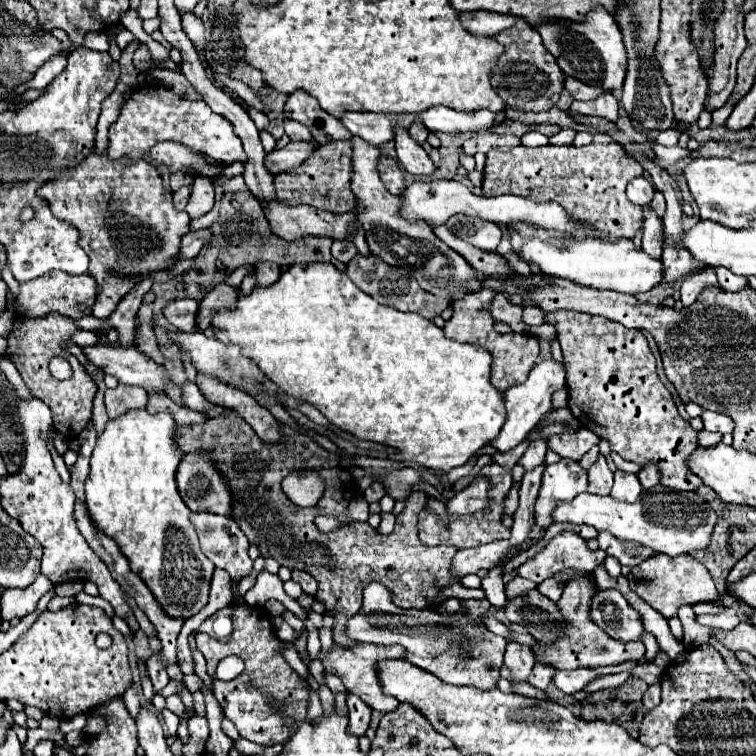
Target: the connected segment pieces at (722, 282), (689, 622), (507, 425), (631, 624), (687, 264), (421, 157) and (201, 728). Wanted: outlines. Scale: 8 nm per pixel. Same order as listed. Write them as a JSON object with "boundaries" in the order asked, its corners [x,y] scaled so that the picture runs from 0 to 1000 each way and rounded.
{"boundaries":[[[[942,353],[948,362],[951,377],[956,384],[974,386],[989,377],[989,369],[984,365],[970,362],[959,353]]],[[[905,802],[897,810],[897,817],[899,817],[902,831],[905,831],[905,847],[902,847],[902,852],[907,857],[913,857],[913,860],[921,857],[921,854],[929,854],[929,852],[939,849],[939,831],[926,828],[918,815],[921,812],[918,812],[915,802]]],[[[725,474],[725,476],[717,476],[714,481],[709,481],[701,489],[693,508],[677,511],[667,519],[672,556],[667,558],[667,566],[661,569],[661,577],[656,582],[651,582],[651,590],[656,590],[661,598],[672,598],[680,590],[685,590],[701,574],[701,569],[706,569],[709,561],[730,542],[730,521],[743,513],[749,513],[749,492],[741,479],[735,479],[733,474]]],[[[791,780],[783,788],[780,815],[788,828],[820,849],[847,847],[847,836],[852,836],[847,815],[815,780]]],[[[884,323],[876,336],[876,349],[878,349],[878,376],[892,376],[894,370],[902,370],[905,365],[926,357],[923,347],[915,341],[913,333],[905,333],[902,328],[894,328],[892,323]]],[[[524,169],[521,190],[524,190],[524,206],[526,206],[529,217],[542,230],[556,233],[556,230],[571,230],[574,228],[571,212],[566,209],[561,196],[556,190],[550,190],[550,185],[545,185],[545,180],[540,180],[540,172]]],[[[257,944],[249,952],[249,966],[251,966],[251,976],[254,976],[257,984],[270,984],[272,981],[272,976],[275,976],[275,958],[272,958],[270,947]]]]}

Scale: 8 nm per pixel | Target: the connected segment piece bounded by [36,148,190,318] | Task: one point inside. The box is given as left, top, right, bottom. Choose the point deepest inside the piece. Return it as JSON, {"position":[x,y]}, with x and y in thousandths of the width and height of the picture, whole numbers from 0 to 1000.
{"position":[116,258]}

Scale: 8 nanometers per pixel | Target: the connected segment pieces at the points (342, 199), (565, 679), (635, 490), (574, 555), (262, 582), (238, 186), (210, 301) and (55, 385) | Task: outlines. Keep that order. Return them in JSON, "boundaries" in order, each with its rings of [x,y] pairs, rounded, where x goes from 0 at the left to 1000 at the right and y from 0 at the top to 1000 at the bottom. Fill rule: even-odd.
{"boundaries":[[[[452,188],[429,190],[418,196],[418,201],[413,201],[413,206],[405,209],[394,222],[362,235],[365,259],[370,265],[381,265],[381,270],[410,270],[437,280],[466,280],[470,276],[470,259],[463,249],[464,228],[464,209],[452,205]]],[[[762,884],[762,886],[751,886],[751,889],[738,886],[733,894],[733,902],[746,918],[759,918],[759,915],[772,913],[775,905],[788,897],[796,897],[788,889],[788,884]]],[[[823,622],[812,624],[812,643],[810,643],[810,651],[807,651],[807,656],[812,661],[841,664],[847,651],[849,651],[849,646],[847,646],[841,627],[831,627],[831,624],[823,624]]],[[[746,704],[733,709],[714,733],[701,738],[696,746],[685,751],[690,765],[714,772],[717,767],[733,762],[741,754],[762,754],[762,757],[786,757],[791,749],[799,746],[802,730],[780,728],[775,714],[770,714],[759,704]]],[[[347,754],[341,762],[339,762],[339,770],[336,775],[323,786],[323,794],[325,799],[333,799],[333,802],[349,802],[352,794],[357,791],[365,791],[370,794],[386,812],[392,812],[401,825],[403,825],[407,812],[405,807],[386,791],[378,788],[376,778],[373,778],[373,767],[368,765],[368,759],[360,759],[354,754]]],[[[283,233],[283,235],[280,235],[280,241],[283,241],[283,243],[291,243],[291,249],[294,249],[294,254],[296,254],[296,257],[299,257],[299,254],[317,254],[317,251],[331,254],[331,251],[328,251],[328,246],[323,243],[320,233],[310,233],[310,235]]],[[[296,373],[286,376],[283,384],[278,389],[272,389],[272,394],[265,399],[265,413],[259,421],[262,437],[270,439],[275,431],[280,431],[280,421],[288,410],[294,410],[294,407],[307,410],[312,405],[315,389],[317,389],[317,381],[312,381],[312,378],[302,378]]],[[[69,415],[58,421],[24,421],[19,423],[19,434],[11,442],[11,474],[19,479],[24,492],[29,495],[37,516],[58,529],[69,540],[69,553],[74,561],[74,571],[79,571],[87,582],[101,582],[111,558],[122,553],[122,526],[124,526],[124,505],[114,495],[106,476],[82,460],[87,447],[95,447],[106,434],[87,418]],[[66,471],[85,471],[95,484],[95,497],[90,503],[74,503],[63,492]]]]}

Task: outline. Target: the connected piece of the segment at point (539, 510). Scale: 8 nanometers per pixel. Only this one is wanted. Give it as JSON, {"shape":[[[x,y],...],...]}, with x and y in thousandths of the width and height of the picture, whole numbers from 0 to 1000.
{"shape":[[[743,606],[738,614],[722,616],[717,630],[717,646],[706,672],[709,698],[717,704],[730,693],[730,672],[738,661],[757,661],[757,656],[775,651],[778,624],[762,608]]]}

